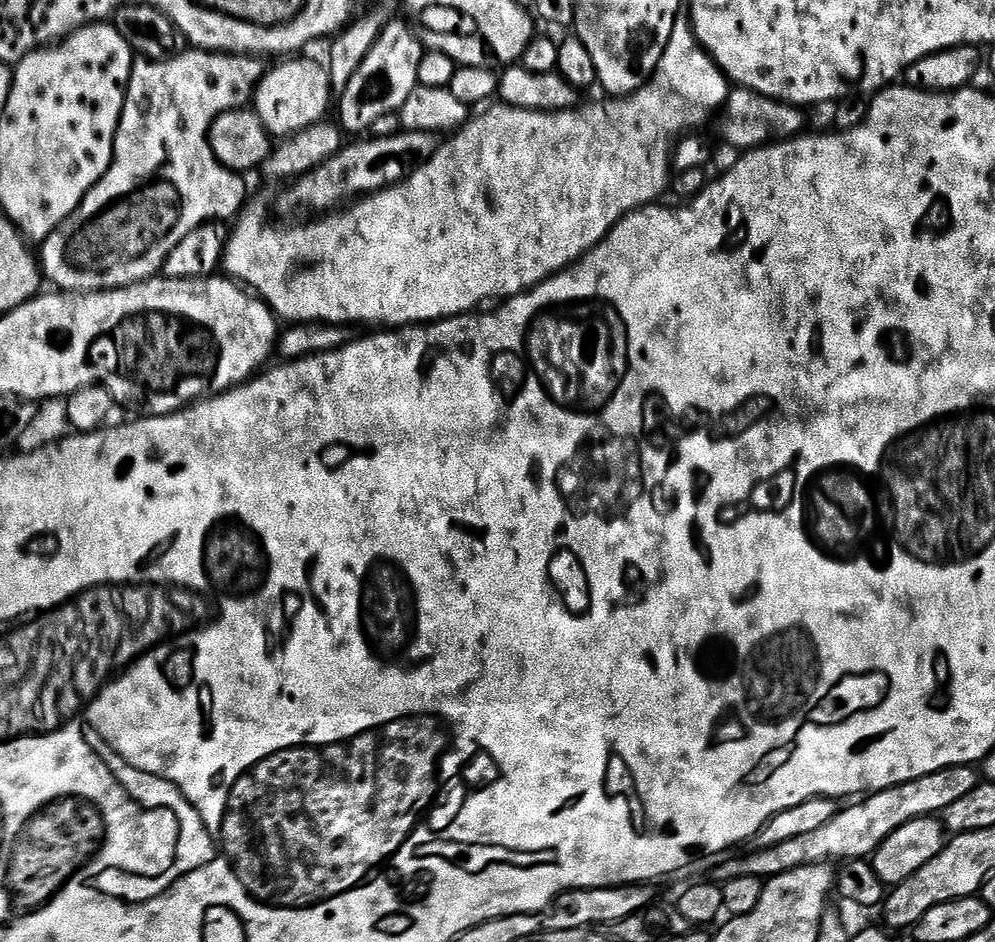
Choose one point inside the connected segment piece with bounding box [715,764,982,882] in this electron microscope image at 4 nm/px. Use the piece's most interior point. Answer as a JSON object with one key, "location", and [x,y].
{"location":[855,833]}

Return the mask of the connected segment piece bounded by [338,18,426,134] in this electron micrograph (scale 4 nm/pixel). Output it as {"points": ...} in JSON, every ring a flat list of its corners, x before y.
{"points":[[389,19,378,42,374,42,374,50,366,54,366,62,358,66,358,74,350,78,350,86,346,86,346,90,339,96,338,123,345,133,367,133,374,126,374,122,378,122,378,118,391,112,399,112,406,98,410,98,410,94,417,88,418,66,426,48,421,37,420,40,416,37,417,29,407,19,404,20]]}

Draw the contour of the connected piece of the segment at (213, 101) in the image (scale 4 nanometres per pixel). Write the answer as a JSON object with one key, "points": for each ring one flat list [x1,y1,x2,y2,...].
{"points":[[187,51,173,54,166,60,145,60,140,58,133,63,130,82,128,83,128,93,124,99,122,118,116,131,114,154,110,166,106,170,104,177,88,191,86,198,82,198,82,202,76,207,74,214,70,214,70,218,66,218,66,222,62,222,62,226,58,226,58,230,54,230,54,234,50,234,48,239,43,241,44,253,41,251,38,256,47,283,49,280,52,286,55,286,59,291,98,292,113,288,128,288,131,284,140,284,144,280,151,280,163,269,170,250,174,250,174,246,178,246,178,242,182,242,182,238,186,238,186,234,198,230,204,224,228,222,228,219,231,221,233,218,239,217,245,207,246,201,249,199,249,197,247,198,248,188,244,185,245,177,241,173,233,172,222,162,218,162,218,158,212,153,208,135,212,129,212,124,221,114,243,109,247,105,244,103,247,100,249,103,253,99,256,87,259,86,260,79,264,77,266,71,265,61,254,56,233,54,231,52]]}

